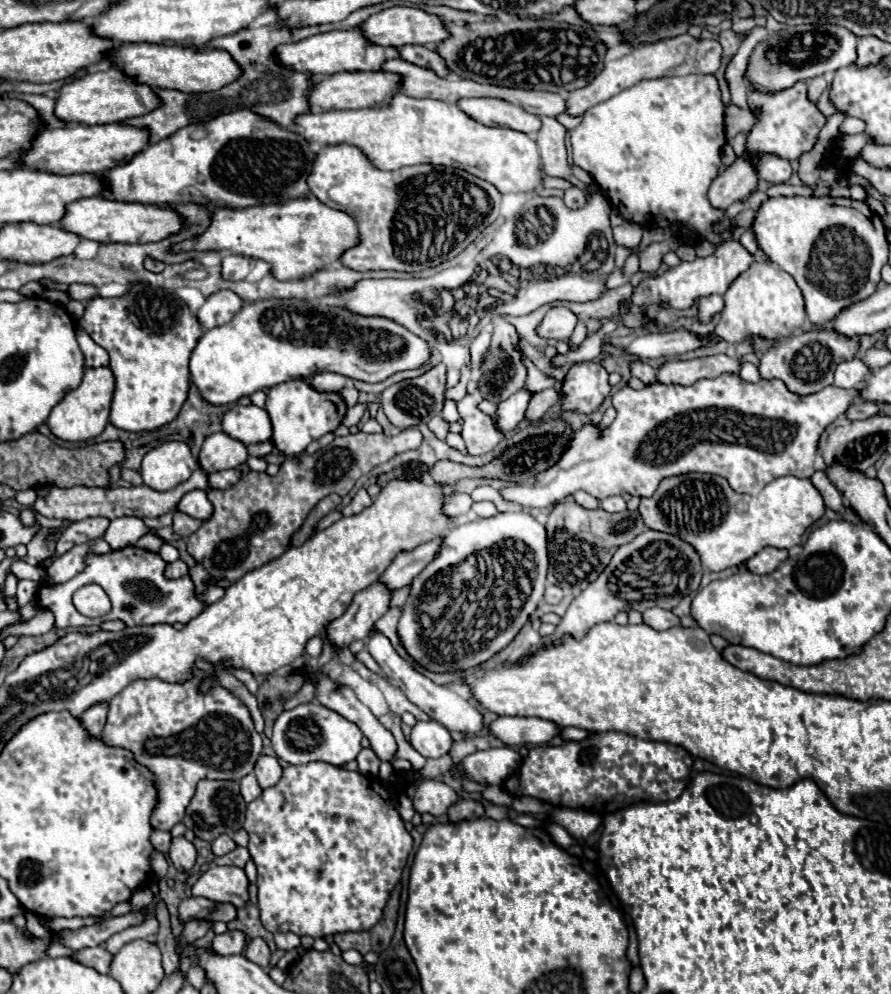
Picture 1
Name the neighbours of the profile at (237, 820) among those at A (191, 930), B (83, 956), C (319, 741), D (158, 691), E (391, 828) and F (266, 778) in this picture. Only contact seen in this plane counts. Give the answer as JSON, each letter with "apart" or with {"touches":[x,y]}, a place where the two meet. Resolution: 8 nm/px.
{"A":"apart","B":"apart","C":"apart","D":{"touches":[196,788]},"E":{"touches":[244,815]},"F":"apart"}

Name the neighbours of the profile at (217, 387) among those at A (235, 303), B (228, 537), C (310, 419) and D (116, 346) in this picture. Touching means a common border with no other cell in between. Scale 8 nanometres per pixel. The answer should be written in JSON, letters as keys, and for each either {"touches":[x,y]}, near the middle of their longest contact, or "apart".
{"A":{"touches":[226,322]},"B":"apart","C":{"touches":[288,380]},"D":{"touches":[190,356]}}

